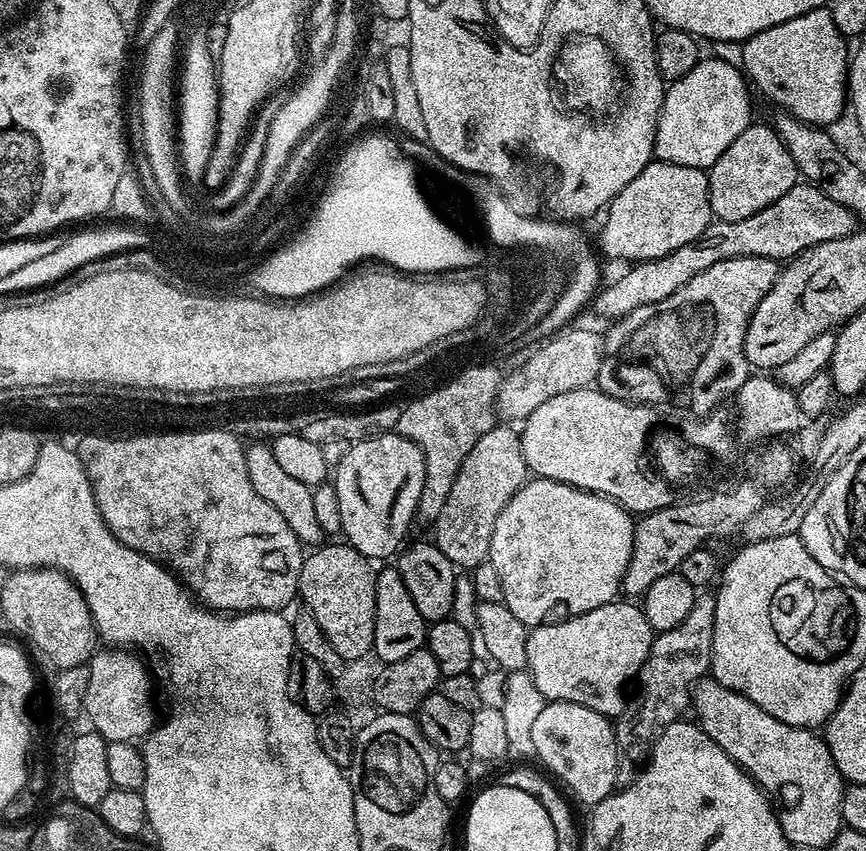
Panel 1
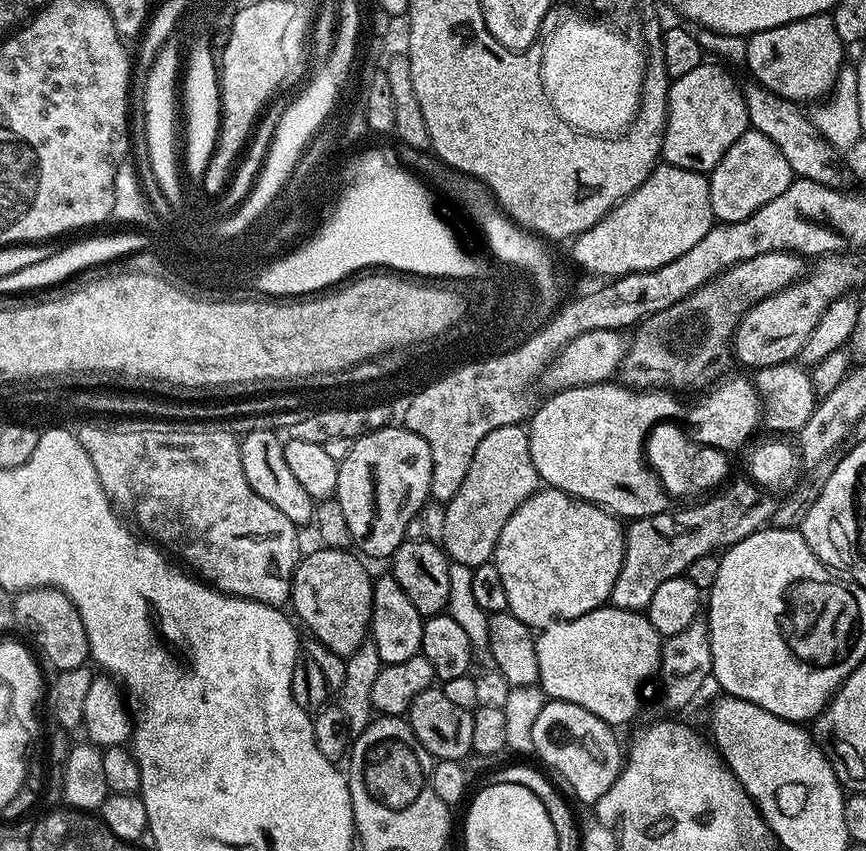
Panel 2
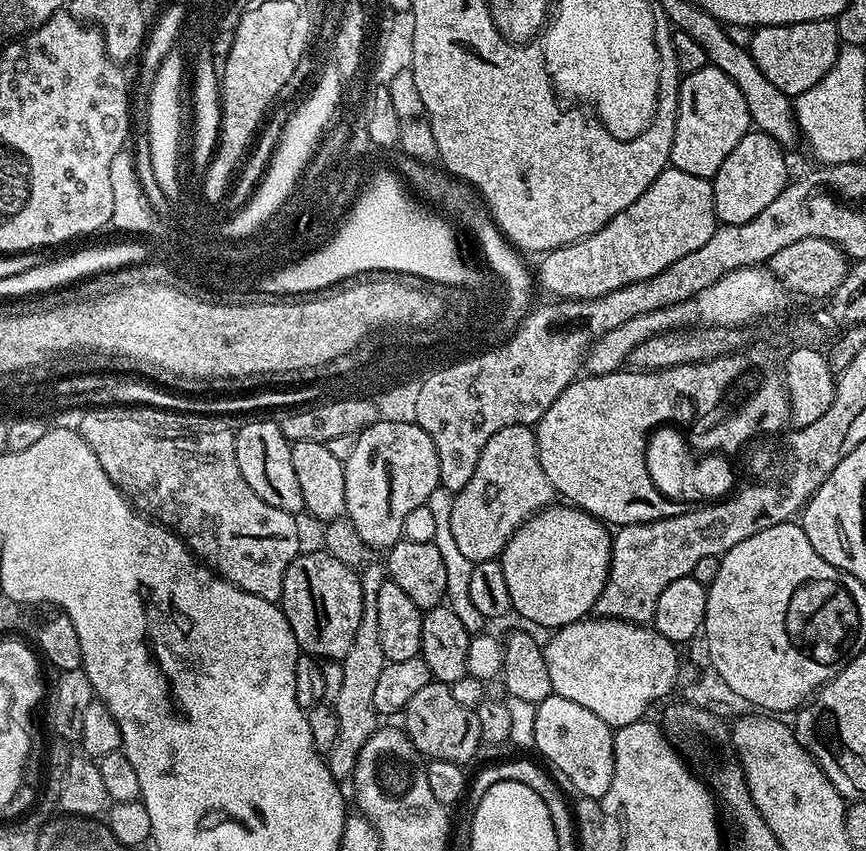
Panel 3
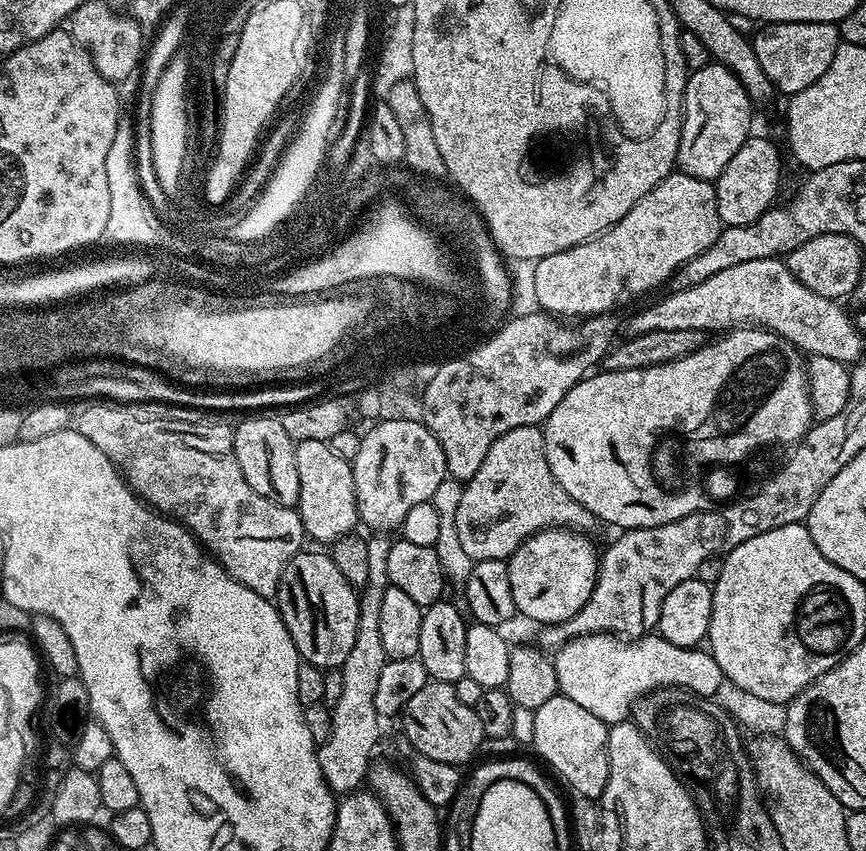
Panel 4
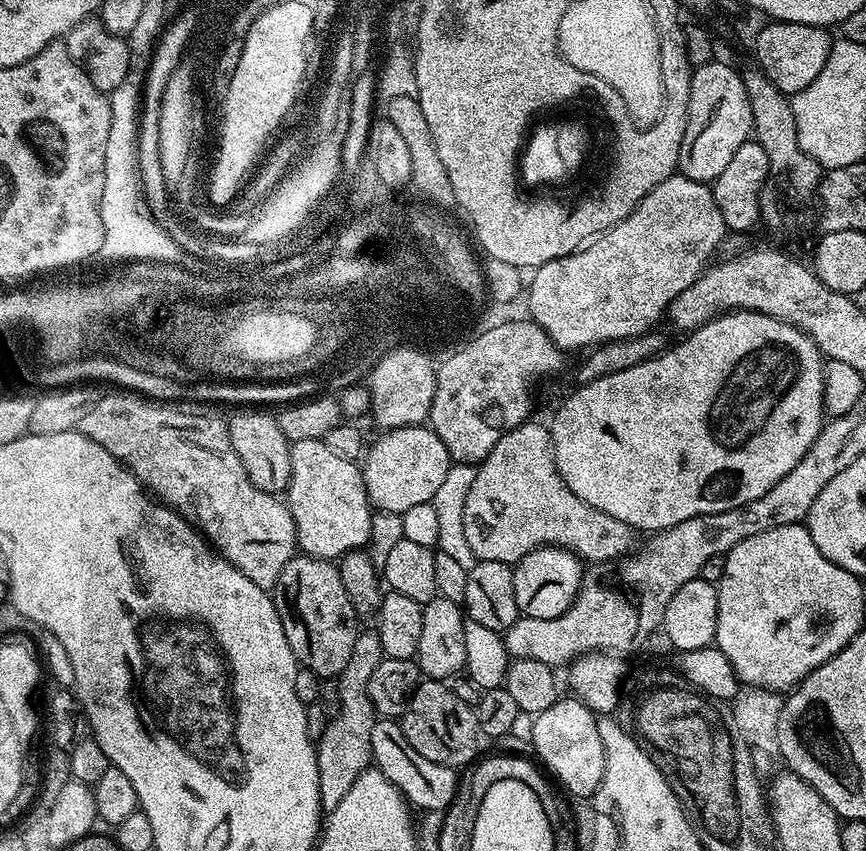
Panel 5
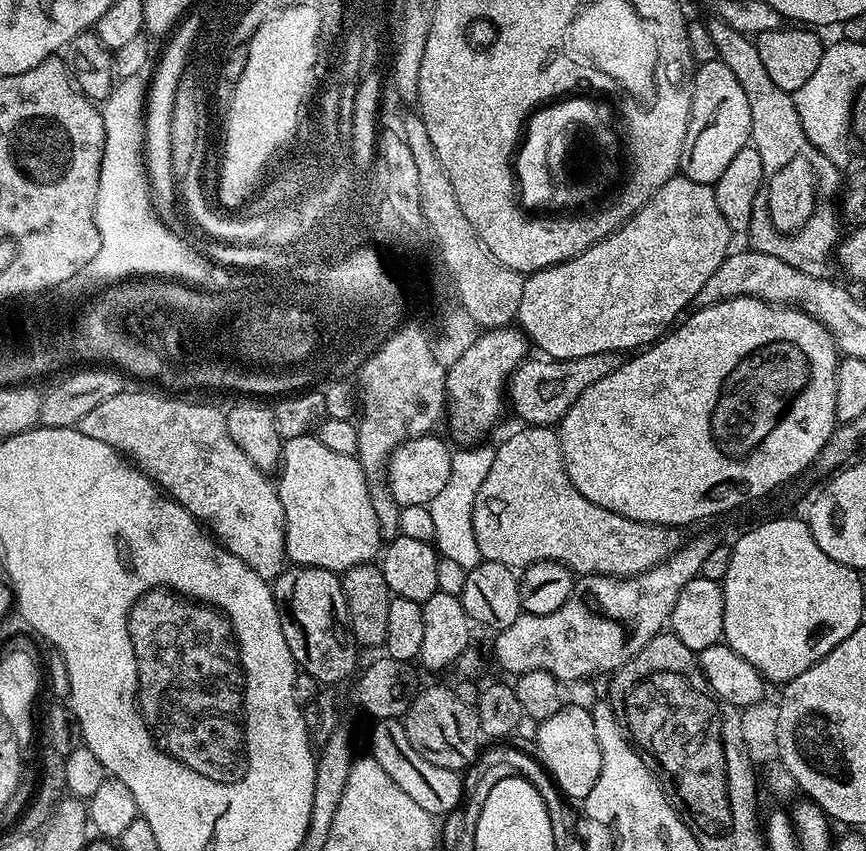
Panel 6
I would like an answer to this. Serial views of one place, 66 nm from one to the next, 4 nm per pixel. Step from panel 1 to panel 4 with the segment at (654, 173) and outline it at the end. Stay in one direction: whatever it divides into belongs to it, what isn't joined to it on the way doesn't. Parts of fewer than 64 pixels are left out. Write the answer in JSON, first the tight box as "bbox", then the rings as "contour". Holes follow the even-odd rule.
{"bbox":[535,170,721,318],"contour":[[[673,170],[662,182],[658,182],[658,186],[654,186],[654,190],[650,190],[650,194],[643,196],[638,203],[632,207],[630,214],[626,214],[614,226],[610,226],[600,236],[594,237],[592,240],[582,242],[578,246],[574,246],[570,250],[562,250],[558,254],[550,254],[550,258],[542,258],[537,262],[535,271],[535,293],[538,294],[538,302],[540,308],[547,312],[549,316],[557,318],[572,318],[568,316],[580,316],[576,318],[587,318],[590,316],[603,316],[605,314],[615,313],[615,308],[620,308],[623,304],[628,304],[631,300],[636,300],[639,296],[644,296],[647,292],[652,292],[655,288],[660,288],[663,284],[667,285],[675,276],[676,271],[680,269],[686,262],[690,262],[690,258],[694,258],[698,254],[702,254],[702,250],[706,250],[718,238],[721,230],[720,215],[718,214],[718,206],[716,205],[716,185],[710,180],[699,180],[690,174]]]}

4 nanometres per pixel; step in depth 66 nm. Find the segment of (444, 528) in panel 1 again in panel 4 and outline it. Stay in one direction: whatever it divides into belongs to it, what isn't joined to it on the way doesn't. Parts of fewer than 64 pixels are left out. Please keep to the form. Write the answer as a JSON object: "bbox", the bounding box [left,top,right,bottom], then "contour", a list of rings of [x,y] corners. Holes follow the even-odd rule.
{"bbox":[454,425,598,560],"contour":[[[537,425],[518,426],[502,438],[498,438],[486,450],[486,458],[482,458],[482,466],[478,466],[478,474],[470,478],[461,490],[461,501],[458,502],[457,514],[454,525],[457,527],[458,539],[470,558],[479,560],[505,560],[526,542],[528,537],[536,532],[543,532],[546,528],[562,528],[581,534],[591,533],[591,528],[597,527],[598,521],[586,506],[574,502],[562,486],[550,474],[550,462],[546,462],[546,450],[544,449],[544,434]]]}

